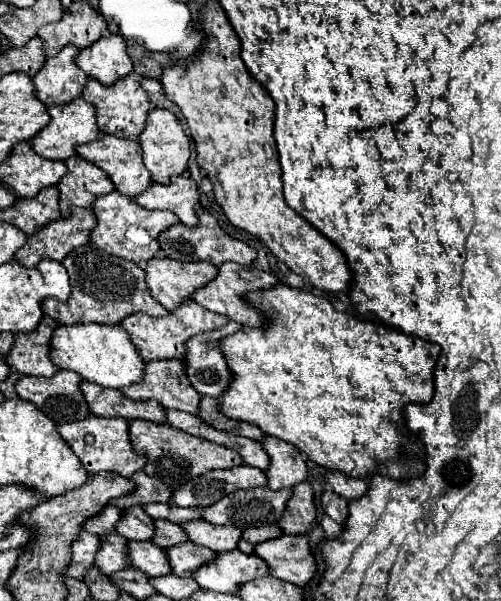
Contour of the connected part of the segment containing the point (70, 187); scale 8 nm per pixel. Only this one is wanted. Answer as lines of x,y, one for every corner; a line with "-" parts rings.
81,156
65,160
65,166
67,174
57,184
61,218
71,216
71,206
89,208
97,196
115,190
105,172
101,172
101,168
97,168

